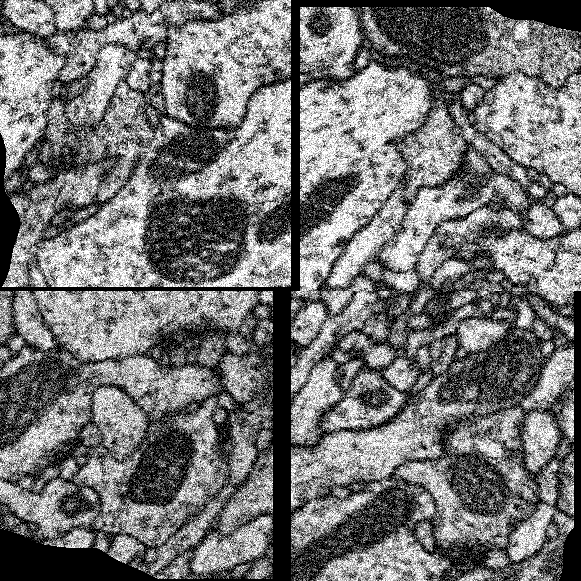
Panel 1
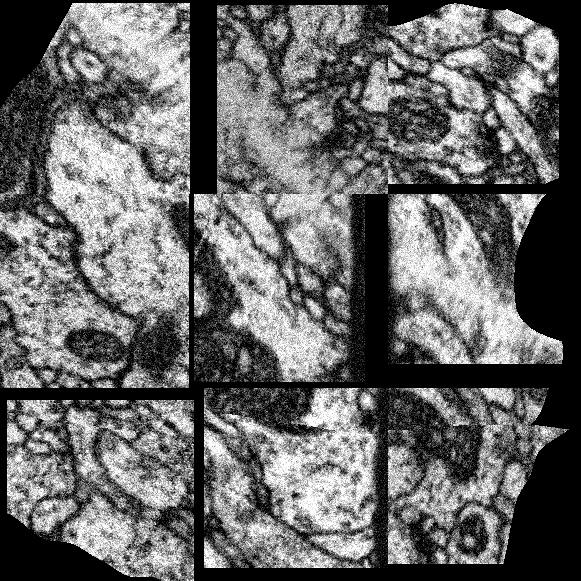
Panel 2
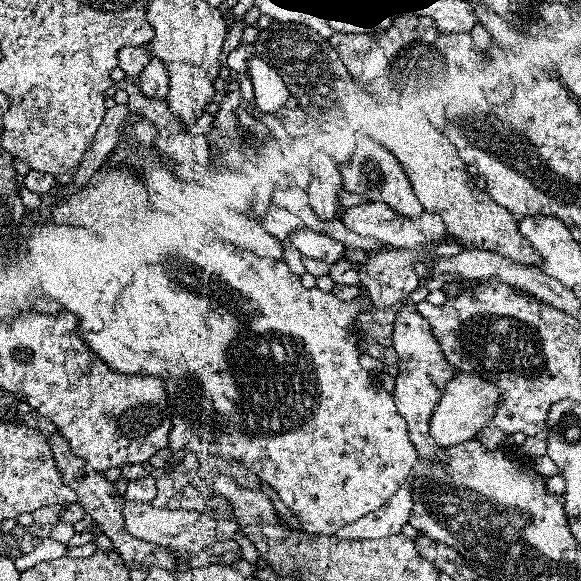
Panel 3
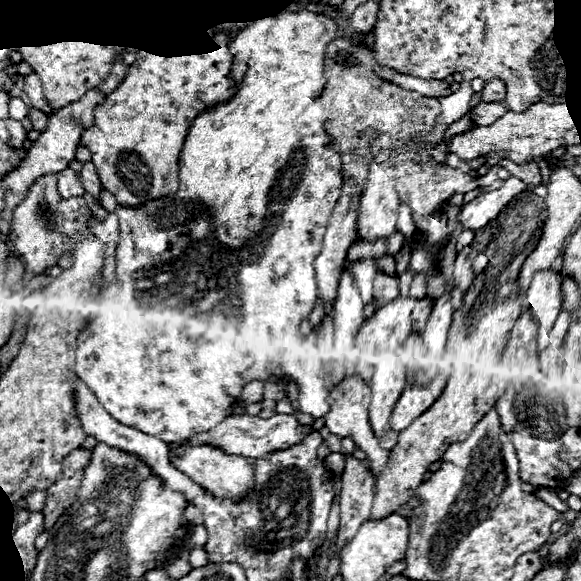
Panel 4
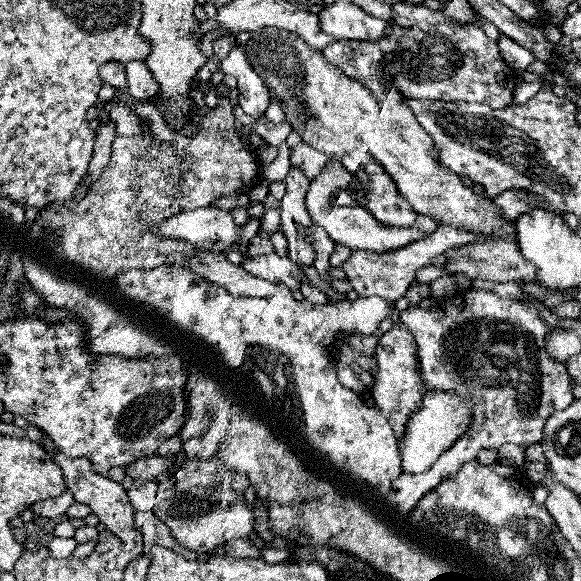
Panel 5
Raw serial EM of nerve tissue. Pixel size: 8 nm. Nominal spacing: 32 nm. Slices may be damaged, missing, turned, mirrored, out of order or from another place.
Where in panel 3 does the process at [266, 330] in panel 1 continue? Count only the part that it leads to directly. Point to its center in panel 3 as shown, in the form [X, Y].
[343, 273]

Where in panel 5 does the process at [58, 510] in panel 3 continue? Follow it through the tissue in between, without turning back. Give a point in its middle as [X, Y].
[56, 507]

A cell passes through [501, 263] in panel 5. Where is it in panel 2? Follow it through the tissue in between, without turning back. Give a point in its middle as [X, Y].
[426, 331]

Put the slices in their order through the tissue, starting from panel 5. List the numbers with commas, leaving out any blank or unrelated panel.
5, 4, 2, 3, 1

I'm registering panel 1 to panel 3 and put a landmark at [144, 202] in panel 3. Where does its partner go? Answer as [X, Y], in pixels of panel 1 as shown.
[429, 184]

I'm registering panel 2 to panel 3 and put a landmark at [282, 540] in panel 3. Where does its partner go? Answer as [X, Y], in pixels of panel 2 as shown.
[243, 513]

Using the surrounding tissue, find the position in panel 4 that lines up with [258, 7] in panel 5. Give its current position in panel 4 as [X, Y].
[567, 199]

